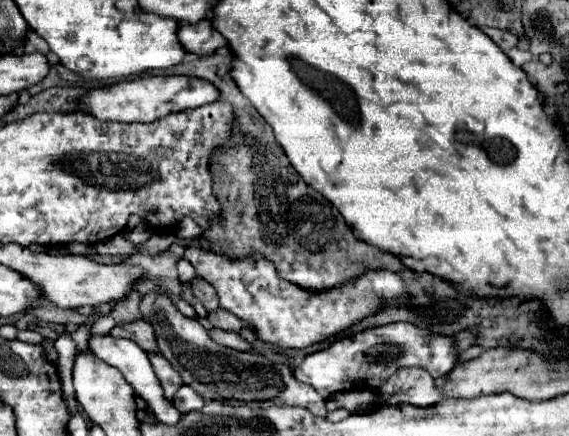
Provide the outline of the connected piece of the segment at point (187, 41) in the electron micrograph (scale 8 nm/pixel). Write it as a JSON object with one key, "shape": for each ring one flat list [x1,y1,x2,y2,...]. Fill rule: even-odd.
{"shape":[[202,19,196,25,180,25,176,35,186,53,194,53,200,57,210,55,226,45,226,39,212,27,208,19]]}

